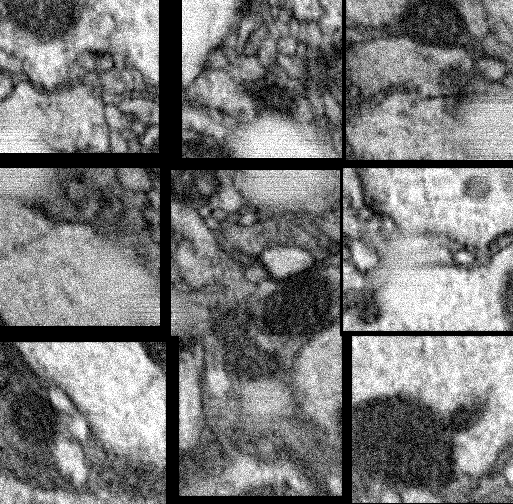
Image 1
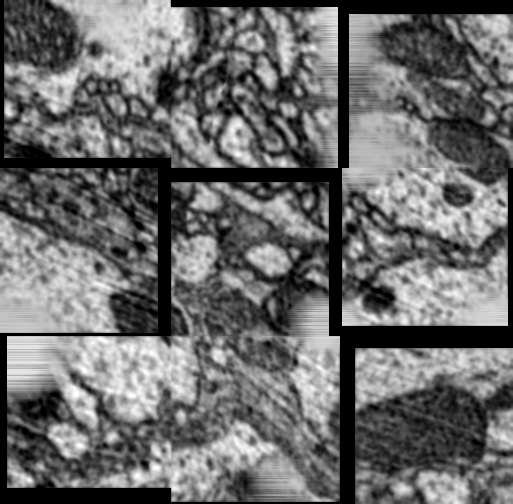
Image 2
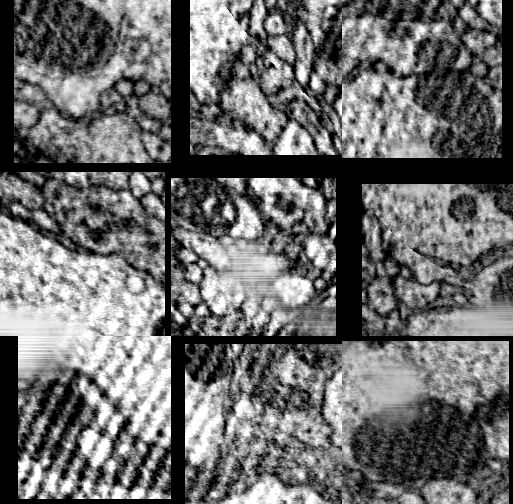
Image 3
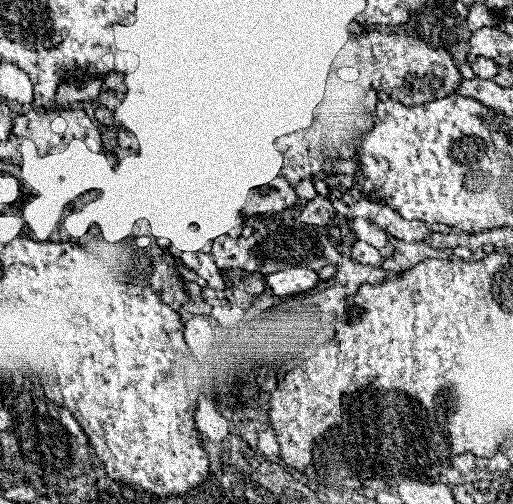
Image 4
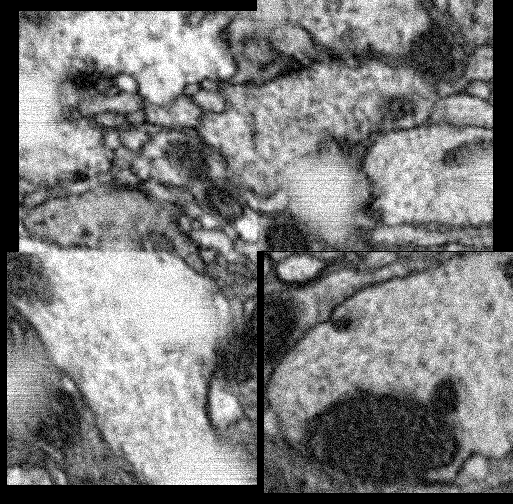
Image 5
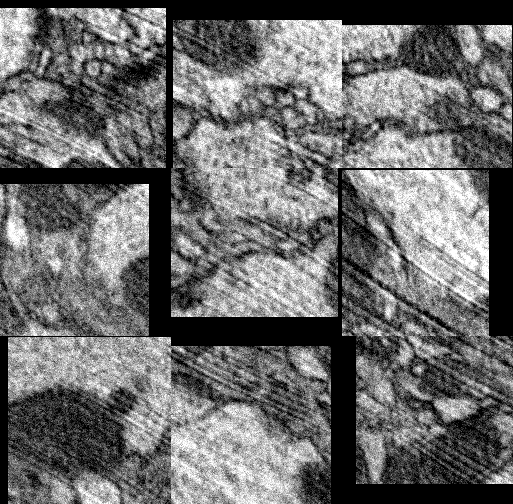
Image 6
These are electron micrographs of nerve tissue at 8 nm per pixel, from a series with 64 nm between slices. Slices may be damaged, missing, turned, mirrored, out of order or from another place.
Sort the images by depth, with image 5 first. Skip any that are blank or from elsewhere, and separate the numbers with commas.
5, 4, 6, 1, 3, 2

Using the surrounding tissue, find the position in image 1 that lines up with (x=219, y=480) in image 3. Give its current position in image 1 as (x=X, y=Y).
(x=196, y=452)

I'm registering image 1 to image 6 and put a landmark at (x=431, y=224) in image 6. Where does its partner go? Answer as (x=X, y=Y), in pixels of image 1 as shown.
(x=111, y=395)

